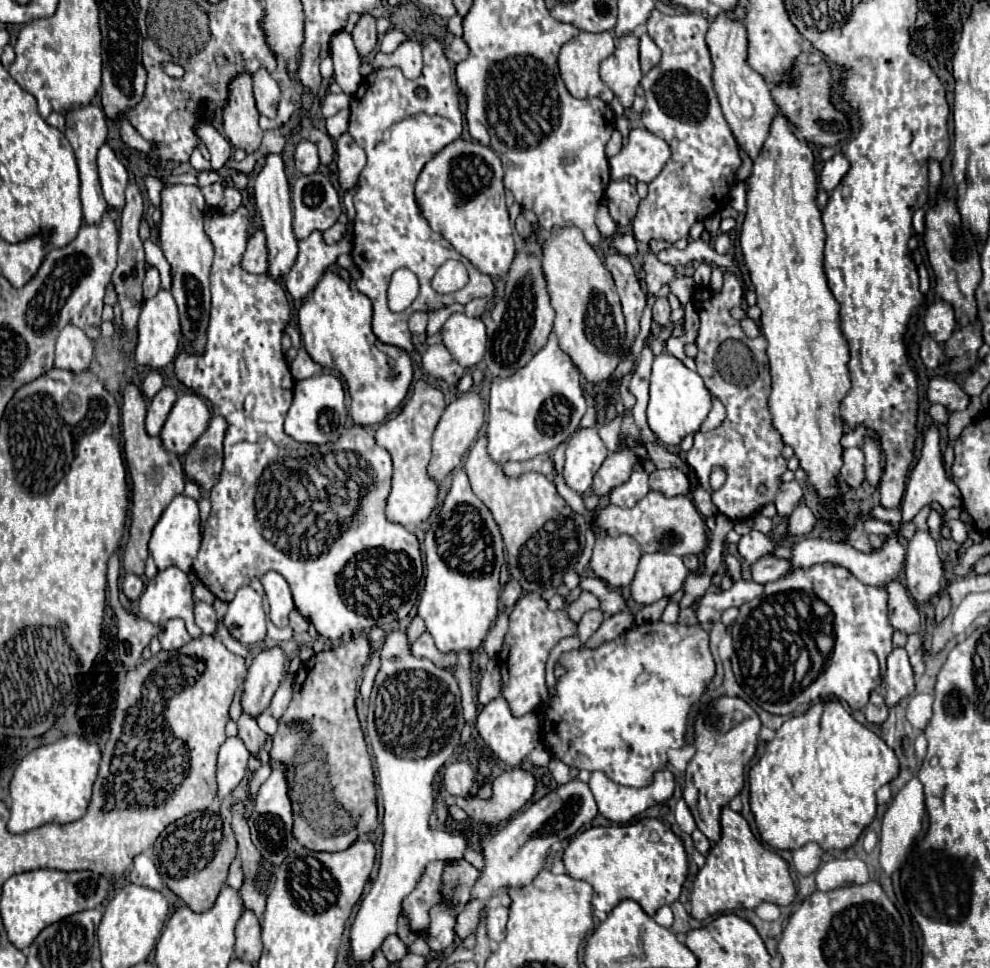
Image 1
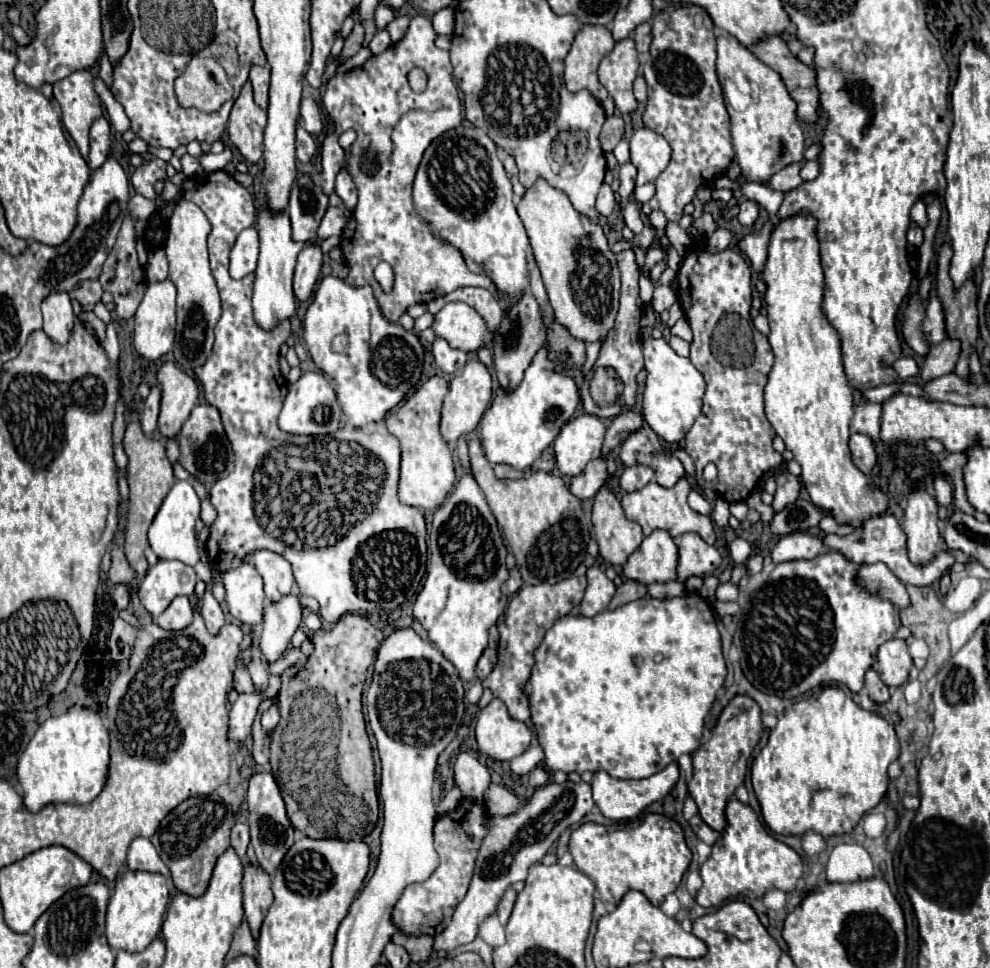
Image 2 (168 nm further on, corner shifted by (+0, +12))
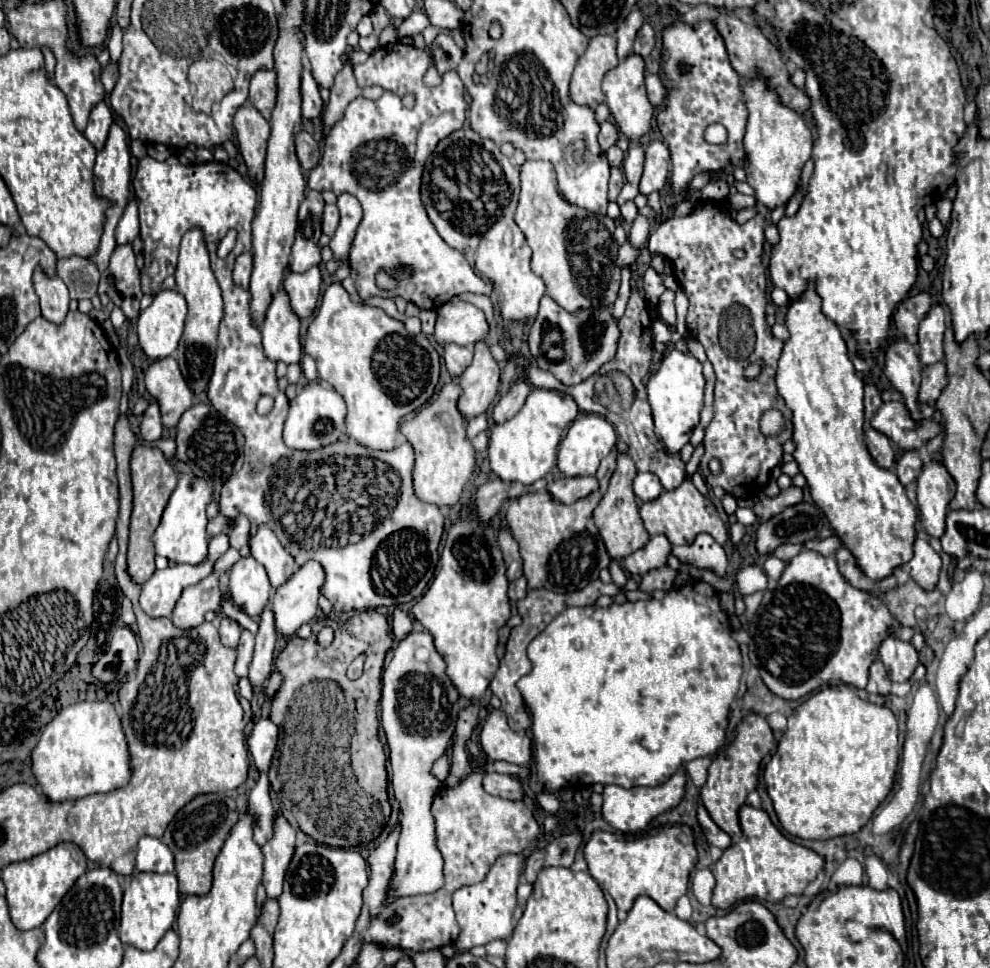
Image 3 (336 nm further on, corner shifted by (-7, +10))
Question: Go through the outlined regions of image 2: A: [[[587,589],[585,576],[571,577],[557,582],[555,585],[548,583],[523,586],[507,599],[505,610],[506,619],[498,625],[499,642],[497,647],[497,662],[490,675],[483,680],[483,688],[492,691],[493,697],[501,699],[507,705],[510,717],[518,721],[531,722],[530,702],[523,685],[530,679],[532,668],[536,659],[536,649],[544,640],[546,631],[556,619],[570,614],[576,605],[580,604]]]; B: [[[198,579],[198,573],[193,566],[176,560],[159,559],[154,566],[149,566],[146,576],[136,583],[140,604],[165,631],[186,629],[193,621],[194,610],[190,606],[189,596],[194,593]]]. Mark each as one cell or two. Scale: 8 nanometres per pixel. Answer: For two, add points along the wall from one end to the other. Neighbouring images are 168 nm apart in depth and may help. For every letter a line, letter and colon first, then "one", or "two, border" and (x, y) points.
A: one
B: two, border (188, 597), (185, 595), (177, 596), (156, 620)

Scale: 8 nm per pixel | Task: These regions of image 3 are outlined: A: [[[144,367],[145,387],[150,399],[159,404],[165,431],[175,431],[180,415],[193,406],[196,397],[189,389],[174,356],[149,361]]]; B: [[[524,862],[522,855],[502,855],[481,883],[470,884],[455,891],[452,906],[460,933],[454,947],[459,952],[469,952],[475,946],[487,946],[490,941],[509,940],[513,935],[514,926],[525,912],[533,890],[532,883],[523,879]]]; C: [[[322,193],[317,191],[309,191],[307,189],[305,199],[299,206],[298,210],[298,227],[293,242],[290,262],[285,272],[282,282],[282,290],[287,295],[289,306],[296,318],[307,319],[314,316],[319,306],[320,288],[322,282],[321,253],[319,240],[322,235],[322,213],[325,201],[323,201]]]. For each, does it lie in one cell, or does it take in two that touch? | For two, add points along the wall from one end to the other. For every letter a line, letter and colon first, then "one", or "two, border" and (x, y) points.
A: one
B: two, border (522, 878), (515, 890), (516, 904), (512, 913), (514, 924)
C: two, border (321, 267), (315, 265), (301, 273), (287, 271)

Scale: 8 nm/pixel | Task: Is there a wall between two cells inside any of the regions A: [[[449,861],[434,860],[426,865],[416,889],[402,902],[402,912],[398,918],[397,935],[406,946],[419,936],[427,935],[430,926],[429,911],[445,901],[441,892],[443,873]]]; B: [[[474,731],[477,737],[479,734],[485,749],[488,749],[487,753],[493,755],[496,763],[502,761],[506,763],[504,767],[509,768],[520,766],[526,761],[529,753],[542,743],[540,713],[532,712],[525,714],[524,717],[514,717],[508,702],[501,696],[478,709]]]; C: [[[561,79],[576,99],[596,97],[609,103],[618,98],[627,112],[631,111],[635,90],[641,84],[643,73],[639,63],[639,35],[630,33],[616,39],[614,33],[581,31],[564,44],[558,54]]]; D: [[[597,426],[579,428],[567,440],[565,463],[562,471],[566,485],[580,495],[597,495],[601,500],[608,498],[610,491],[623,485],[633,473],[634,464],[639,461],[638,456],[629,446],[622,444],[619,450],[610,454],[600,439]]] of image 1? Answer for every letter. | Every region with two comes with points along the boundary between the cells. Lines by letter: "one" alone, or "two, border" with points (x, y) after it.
A: two, border (401, 914), (407, 918), (409, 928), (419, 935)
B: one
C: two, border (616, 39), (613, 53), (607, 56), (599, 64), (598, 68), (601, 80), (615, 97)
D: two, border (609, 453), (595, 471), (588, 492)

